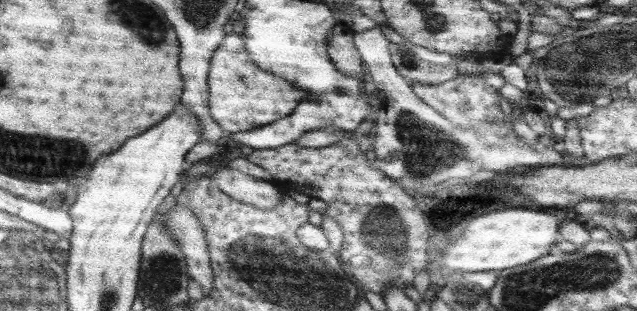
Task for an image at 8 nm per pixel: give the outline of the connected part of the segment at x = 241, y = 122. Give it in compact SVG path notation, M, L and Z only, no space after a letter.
M232 31L221 39L211 57L207 81L209 79L213 79L213 87L209 91L207 101L209 115L227 133L249 131L253 127L261 127L279 117L285 117L305 97L305 93L301 93L299 88L295 89L287 81L257 69L255 63L247 59L247 53L243 49L243 38Z

